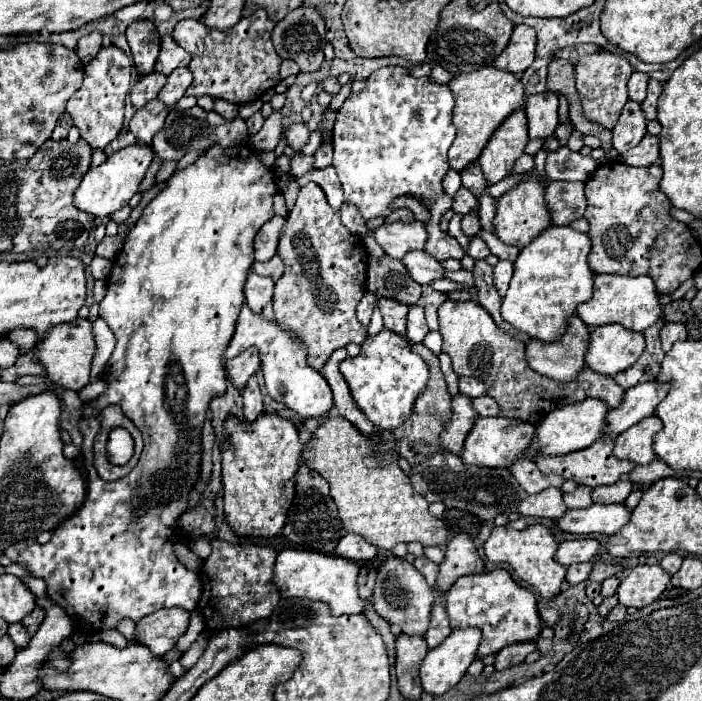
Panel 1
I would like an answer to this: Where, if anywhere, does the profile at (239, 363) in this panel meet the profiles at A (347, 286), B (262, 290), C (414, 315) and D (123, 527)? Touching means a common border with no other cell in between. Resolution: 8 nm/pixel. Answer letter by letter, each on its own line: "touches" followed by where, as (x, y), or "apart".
A: apart
B: apart
C: apart
D: touches (224, 368)

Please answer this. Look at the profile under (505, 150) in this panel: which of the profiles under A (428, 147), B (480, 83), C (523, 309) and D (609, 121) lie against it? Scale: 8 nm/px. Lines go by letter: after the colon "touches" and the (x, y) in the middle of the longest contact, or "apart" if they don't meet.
A: apart
B: touches (496, 130)
C: apart
D: apart

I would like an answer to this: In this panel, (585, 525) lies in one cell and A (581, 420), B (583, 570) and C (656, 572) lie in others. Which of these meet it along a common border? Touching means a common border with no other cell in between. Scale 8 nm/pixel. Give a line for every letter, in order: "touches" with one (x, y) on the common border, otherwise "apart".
A: apart
B: apart
C: apart

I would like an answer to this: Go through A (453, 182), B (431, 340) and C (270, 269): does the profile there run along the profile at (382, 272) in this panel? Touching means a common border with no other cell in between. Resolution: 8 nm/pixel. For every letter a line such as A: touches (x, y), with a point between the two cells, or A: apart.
A: apart
B: apart
C: apart

